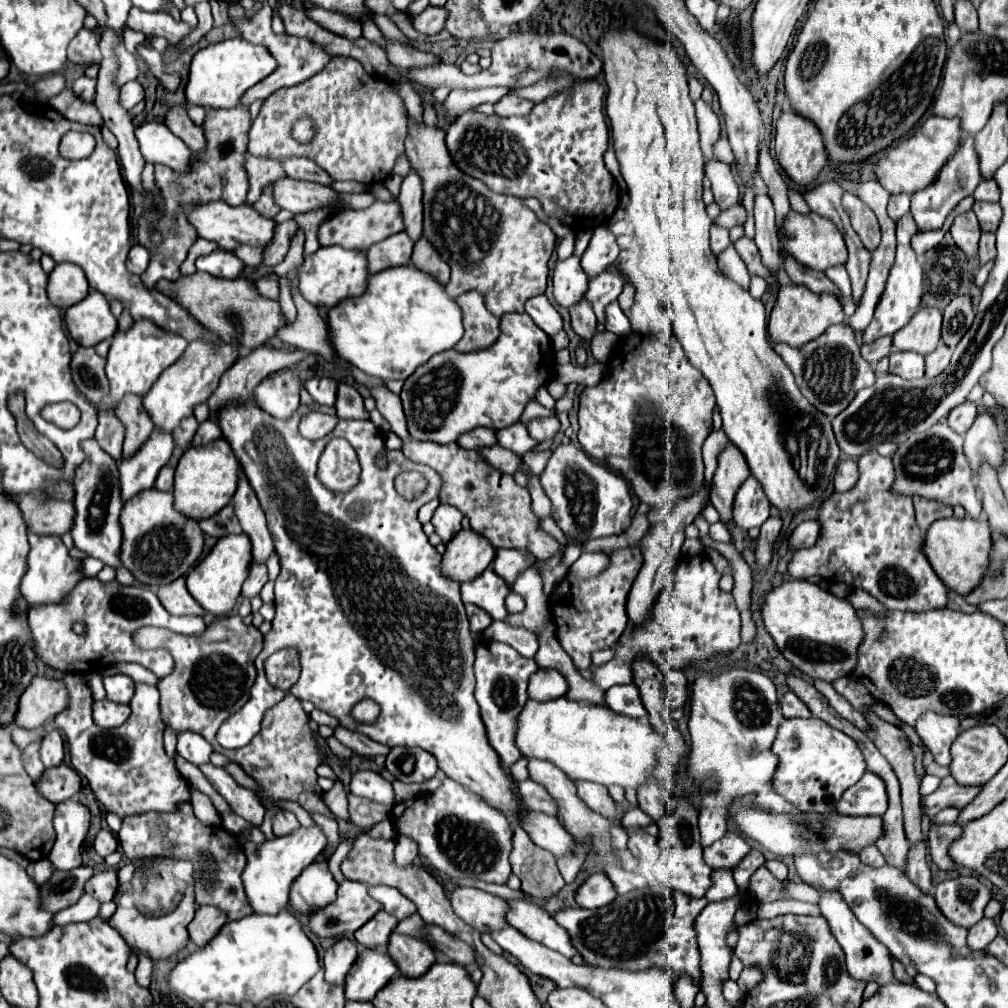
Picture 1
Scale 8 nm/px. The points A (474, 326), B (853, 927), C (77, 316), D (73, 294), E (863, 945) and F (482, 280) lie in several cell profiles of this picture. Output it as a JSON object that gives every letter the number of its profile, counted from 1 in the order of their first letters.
{"A":1,"B":2,"C":3,"D":4,"E":2,"F":5}

